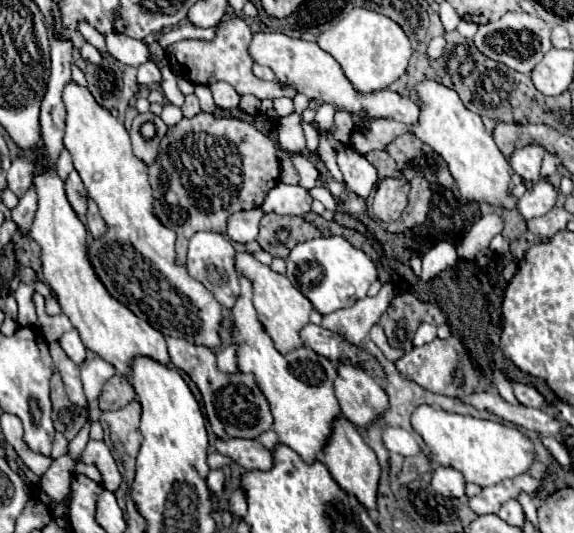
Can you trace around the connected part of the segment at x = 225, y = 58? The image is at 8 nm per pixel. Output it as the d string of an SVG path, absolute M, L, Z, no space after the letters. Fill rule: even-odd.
M235 16L235 18L229 18L229 20L221 20L217 24L217 32L215 32L215 38L211 42L209 40L179 40L179 42L171 44L165 50L165 54L167 54L167 60L169 60L171 68L177 74L185 76L193 84L205 84L207 86L207 84L211 84L215 80L225 80L241 96L243 94L253 94L259 100L287 96L287 84L269 84L265 80L259 80L251 72L253 58L247 52L251 36L253 34L251 34L249 26L245 24L245 20L241 20L241 18Z

